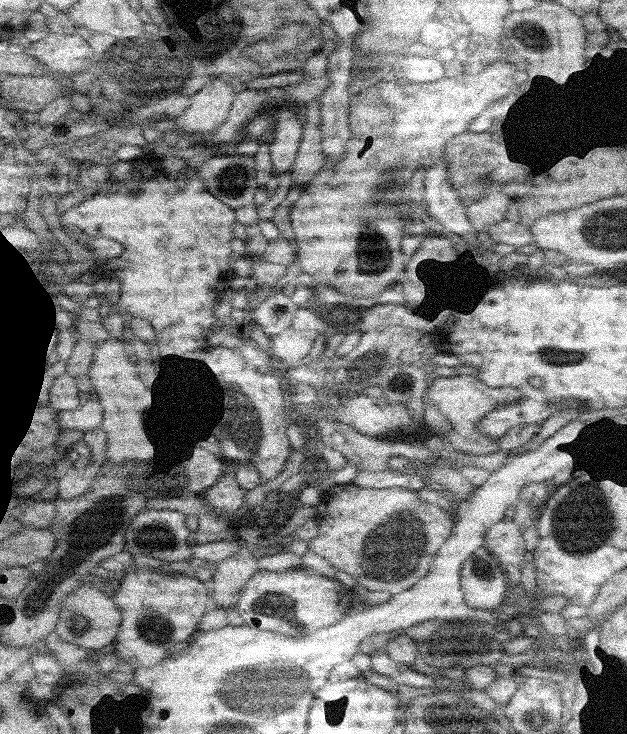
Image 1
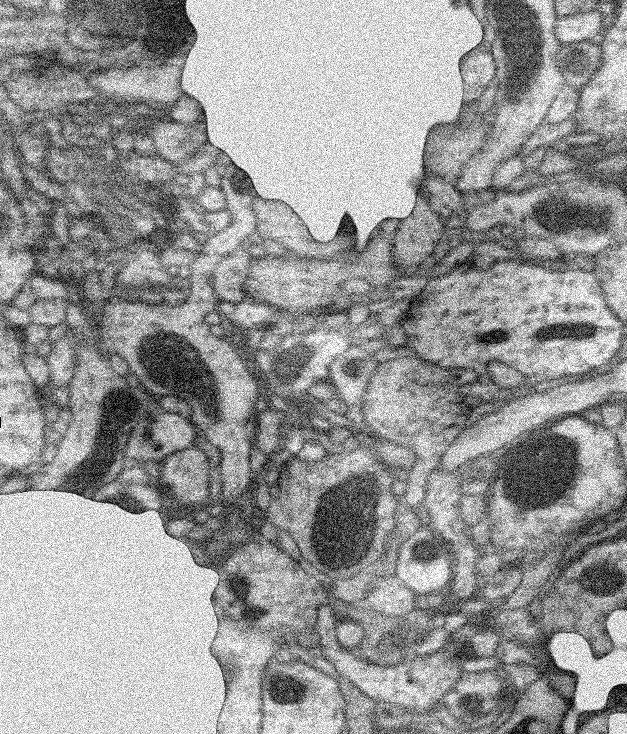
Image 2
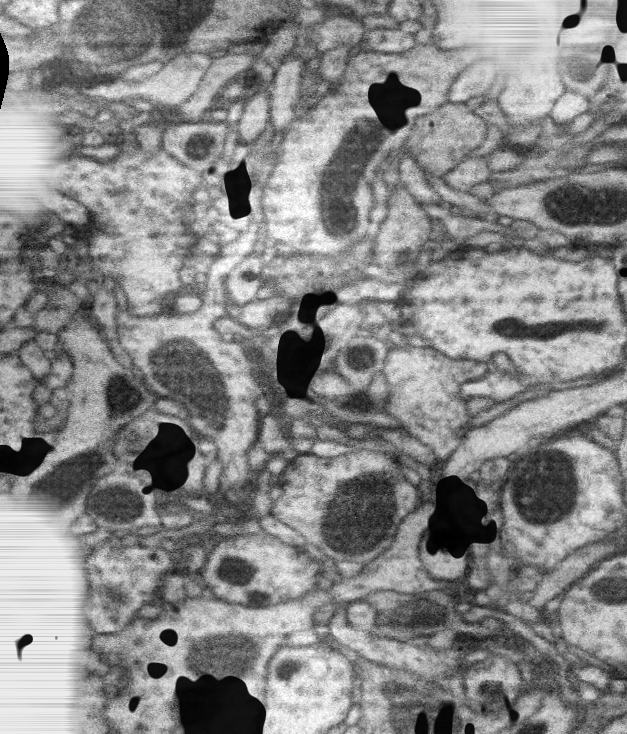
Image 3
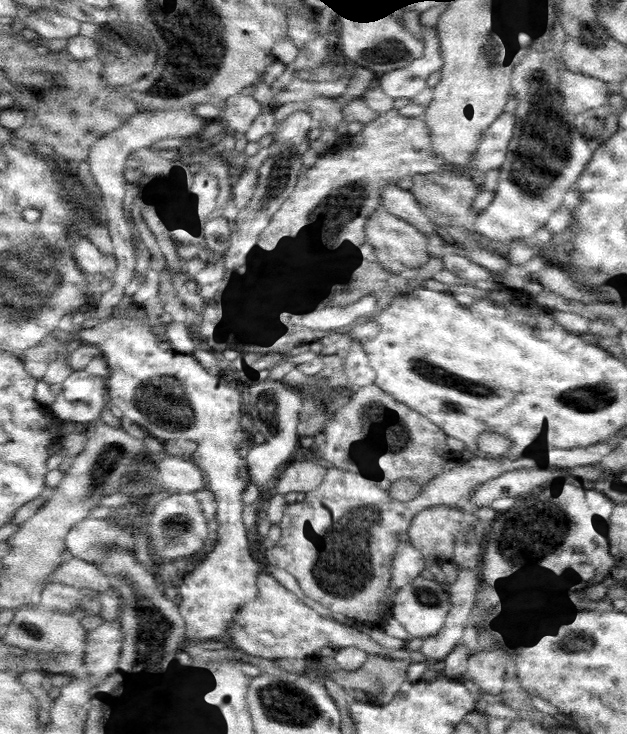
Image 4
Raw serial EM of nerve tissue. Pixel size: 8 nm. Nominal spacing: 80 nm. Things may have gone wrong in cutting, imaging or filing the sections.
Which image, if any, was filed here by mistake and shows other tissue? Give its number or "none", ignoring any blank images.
none

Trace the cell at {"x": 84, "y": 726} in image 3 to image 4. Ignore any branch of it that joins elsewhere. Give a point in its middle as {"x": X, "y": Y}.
{"x": 65, "y": 733}

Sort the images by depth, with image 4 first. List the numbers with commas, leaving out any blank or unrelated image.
4, 2, 3, 1

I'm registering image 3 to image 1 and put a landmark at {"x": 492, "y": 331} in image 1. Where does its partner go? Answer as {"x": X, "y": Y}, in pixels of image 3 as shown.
{"x": 458, "y": 303}

